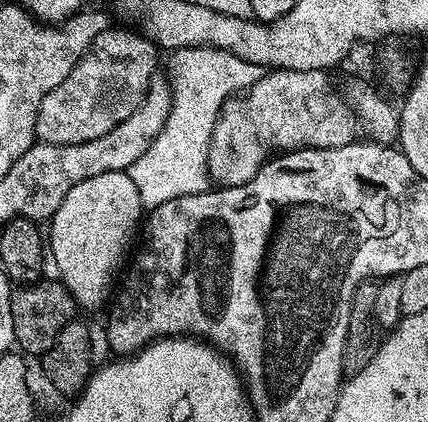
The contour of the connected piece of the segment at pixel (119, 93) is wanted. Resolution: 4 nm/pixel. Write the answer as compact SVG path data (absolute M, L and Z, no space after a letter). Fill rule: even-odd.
M103 32L74 70L42 98L36 115L36 140L45 144L77 144L110 134L114 126L134 114L148 93L150 82L158 72L156 52L157 45L143 34Z

